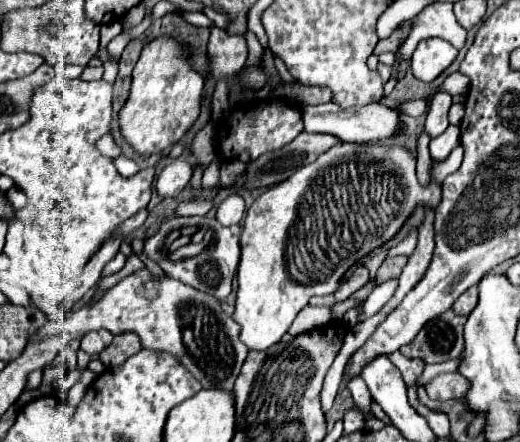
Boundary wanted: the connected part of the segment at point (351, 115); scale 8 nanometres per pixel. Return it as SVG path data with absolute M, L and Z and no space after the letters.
M327 102L319 106L303 106L301 120L303 120L303 132L331 134L343 142L357 142L357 144L377 144L389 138L399 126L397 114L379 102L367 106L353 106L353 108L341 108L335 102Z

